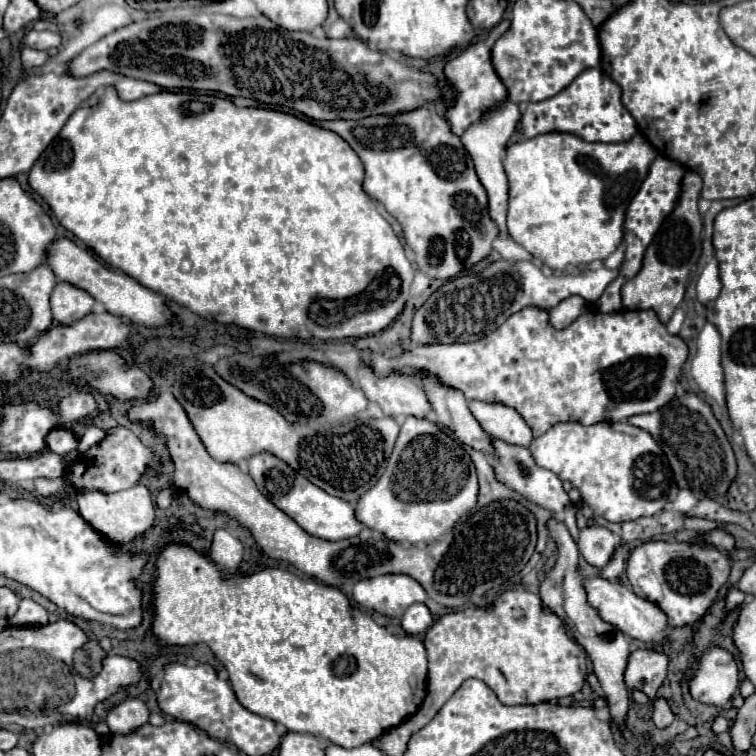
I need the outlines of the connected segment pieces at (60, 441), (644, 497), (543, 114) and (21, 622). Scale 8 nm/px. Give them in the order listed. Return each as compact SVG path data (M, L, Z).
M53 428L47 436L47 448L57 454L67 454L77 448L77 436L67 428Z
M561 422L549 428L543 436L535 438L529 450L541 468L551 470L553 474L557 474L559 480L569 480L575 488L579 488L583 502L593 510L593 514L603 516L609 522L625 522L625 520L637 520L641 516L653 516L665 508L665 498L667 502L673 502L679 492L673 478L673 470L661 446L653 440L649 432L625 422L595 424L595 426Z
M587 68L565 90L543 102L529 102L521 118L521 128L525 138L557 130L577 132L577 136L589 142L629 142L637 134L637 122L621 104L621 90L599 68Z
M23 598L19 604L19 610L9 618L9 624L13 626L43 626L47 624L47 610L37 604L31 598Z

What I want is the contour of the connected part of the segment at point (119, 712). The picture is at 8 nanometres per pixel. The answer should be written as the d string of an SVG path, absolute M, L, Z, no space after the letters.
M129 698L125 702L121 702L119 706L115 706L109 714L107 714L107 724L111 728L111 734L117 736L127 736L137 732L143 724L149 722L149 708L143 700L139 698Z

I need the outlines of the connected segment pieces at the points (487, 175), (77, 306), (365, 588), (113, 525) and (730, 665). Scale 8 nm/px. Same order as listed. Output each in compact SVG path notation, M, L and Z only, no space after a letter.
M505 100L501 106L497 106L491 112L487 112L477 124L469 126L465 130L465 134L461 136L461 142L463 142L465 150L473 158L477 176L479 176L481 184L487 190L487 196L489 196L489 214L497 222L497 226L501 230L501 236L507 236L505 218L507 218L507 198L509 198L509 182L507 182L507 176L505 176L505 170L503 170L503 162L501 160L505 158L507 142L509 142L511 134L515 132L519 118L521 118L519 106L513 104L513 102L509 102L509 100Z
M57 282L51 292L53 318L59 324L73 324L87 316L93 306L93 296L69 282Z
M383 574L367 578L355 584L353 598L363 608L375 610L379 614L401 618L410 605L424 602L426 592L407 574Z
M137 484L129 490L121 490L113 494L81 492L77 494L77 504L79 504L79 514L83 516L83 520L115 546L133 542L137 536L145 532L145 528L149 528L155 522L155 506L153 506L149 488L145 484Z
M721 648L705 650L689 688L695 700L713 706L725 706L739 688L739 672L733 656Z

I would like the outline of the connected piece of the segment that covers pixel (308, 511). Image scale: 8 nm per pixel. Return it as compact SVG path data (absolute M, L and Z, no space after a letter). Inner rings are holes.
M259 452L249 458L249 474L267 500L271 500L279 510L283 510L301 528L305 528L305 532L313 536L321 536L323 540L345 540L357 536L363 528L363 524L357 522L353 506L349 502L329 496L325 490L311 484L305 476L301 476L289 464L269 452Z

